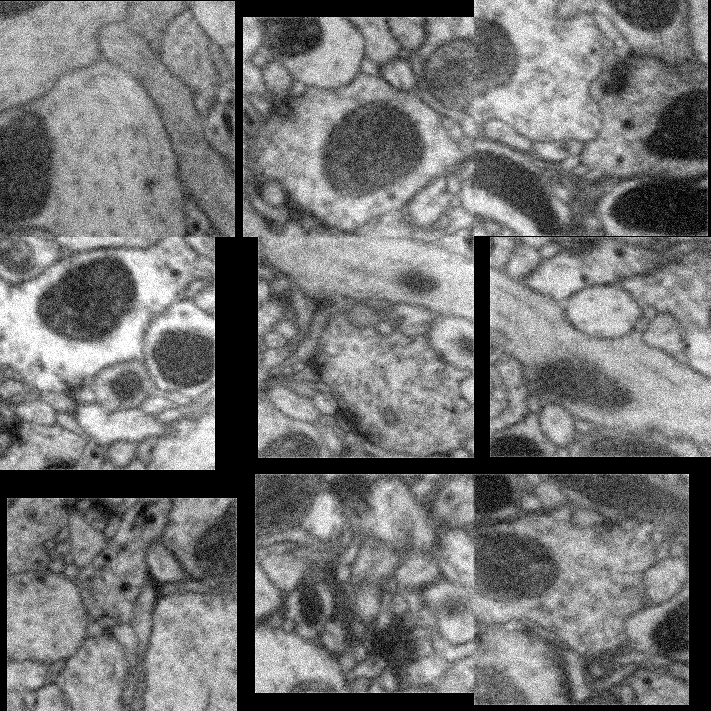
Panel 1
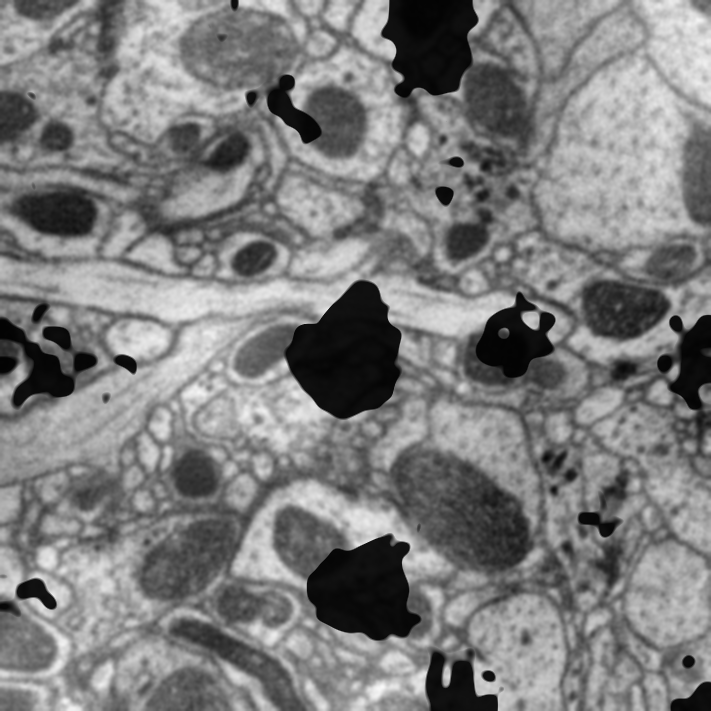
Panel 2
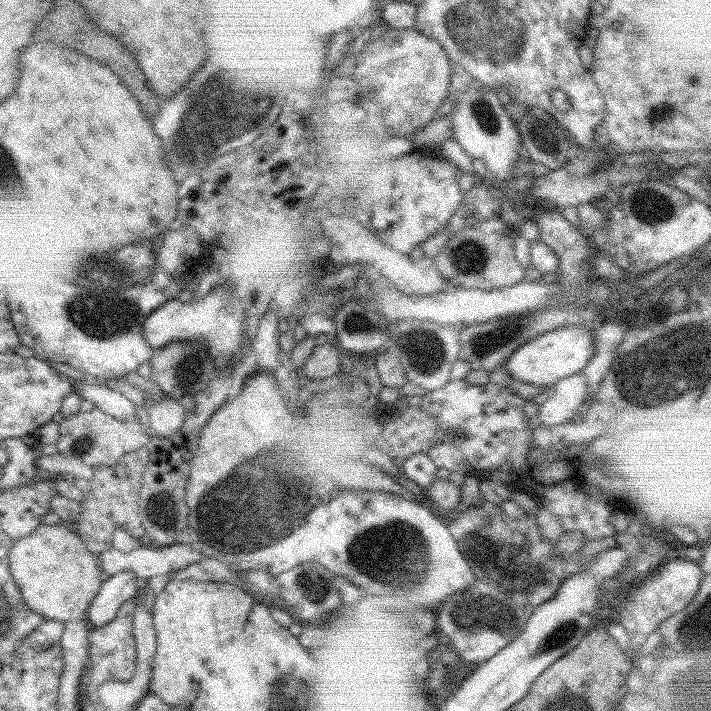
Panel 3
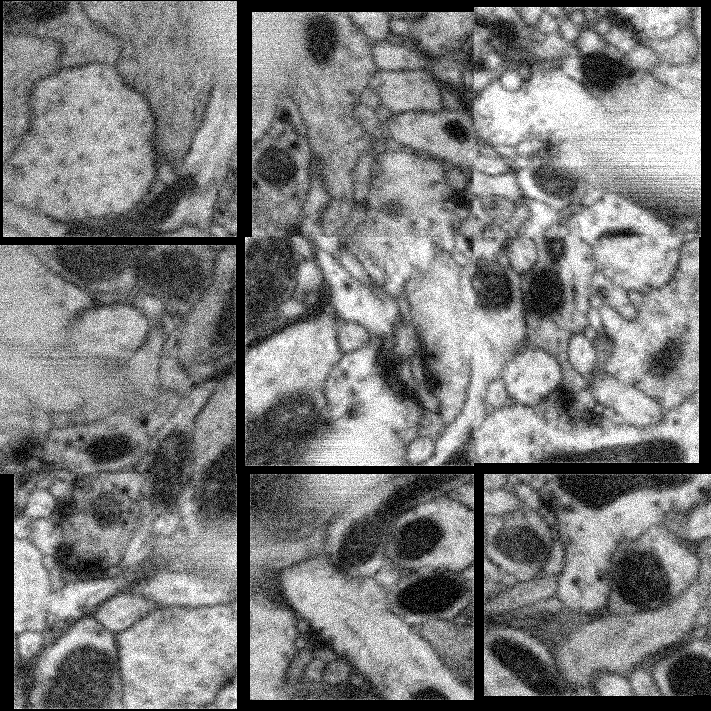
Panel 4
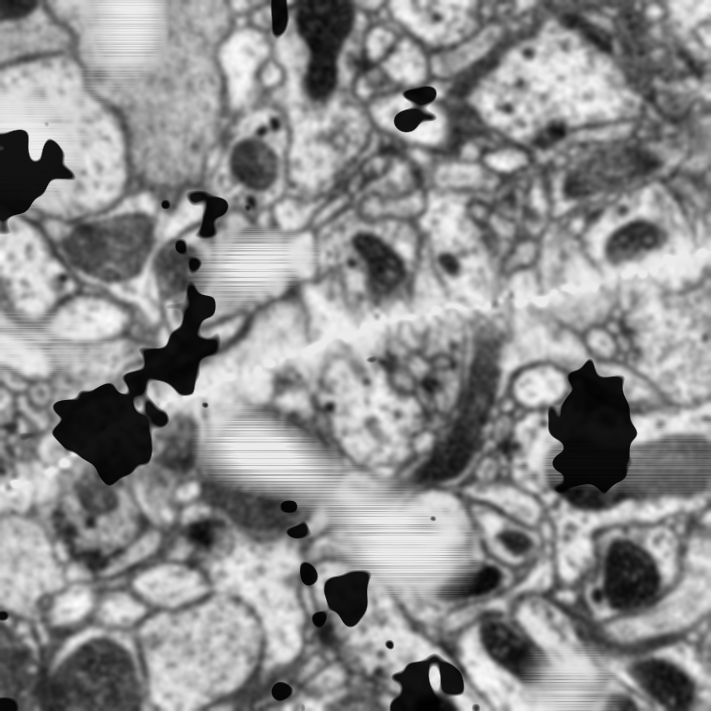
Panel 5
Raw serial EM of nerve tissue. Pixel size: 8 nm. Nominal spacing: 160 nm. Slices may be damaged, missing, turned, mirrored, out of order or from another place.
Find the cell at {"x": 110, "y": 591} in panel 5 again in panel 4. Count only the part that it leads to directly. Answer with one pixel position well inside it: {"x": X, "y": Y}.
{"x": 123, "y": 609}

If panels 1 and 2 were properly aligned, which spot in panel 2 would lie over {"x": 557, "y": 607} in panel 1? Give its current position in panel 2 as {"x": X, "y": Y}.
{"x": 131, "y": 615}

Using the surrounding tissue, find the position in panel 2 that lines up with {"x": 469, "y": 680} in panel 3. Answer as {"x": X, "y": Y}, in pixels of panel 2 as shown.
{"x": 264, "y": 659}

